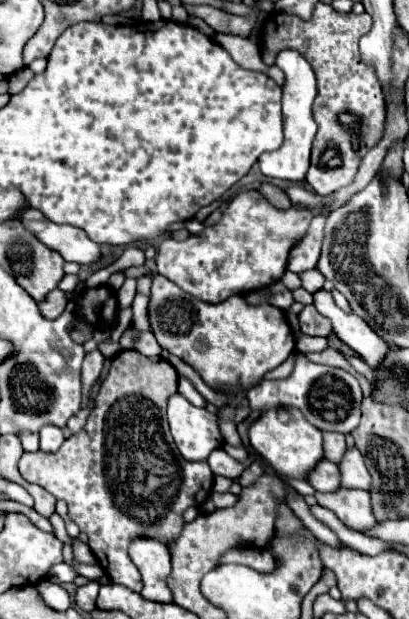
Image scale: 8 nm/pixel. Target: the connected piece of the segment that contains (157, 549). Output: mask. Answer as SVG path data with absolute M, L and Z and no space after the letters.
M135 538L129 544L131 562L143 576L141 596L151 602L171 602L171 590L167 588L167 576L171 570L169 548L153 538Z

